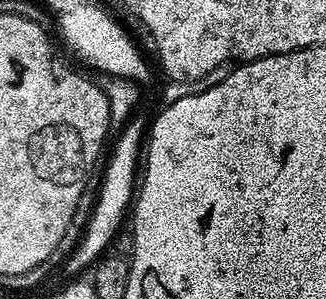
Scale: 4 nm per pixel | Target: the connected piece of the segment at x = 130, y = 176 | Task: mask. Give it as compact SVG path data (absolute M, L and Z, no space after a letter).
M137 114L128 120L126 127L118 135L120 138L113 150L113 154L105 170L103 169L101 185L94 204L99 207L99 216L93 216L95 217L95 224L87 224L91 227L91 236L86 236L87 244L82 244L83 248L76 247L63 264L63 271L65 270L69 278L80 275L81 270L94 265L104 255L107 250L105 248L110 244L121 226L125 210L130 209L137 188L143 137L147 132L146 119L143 120L141 116Z

